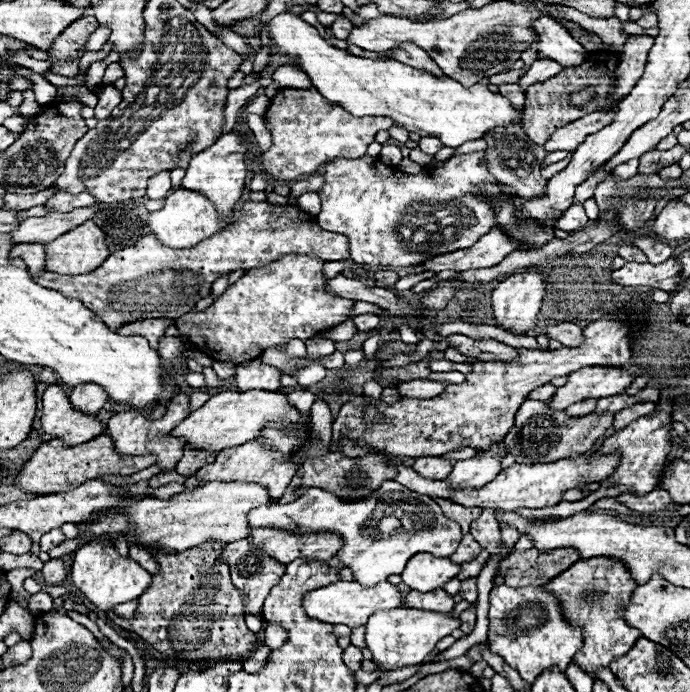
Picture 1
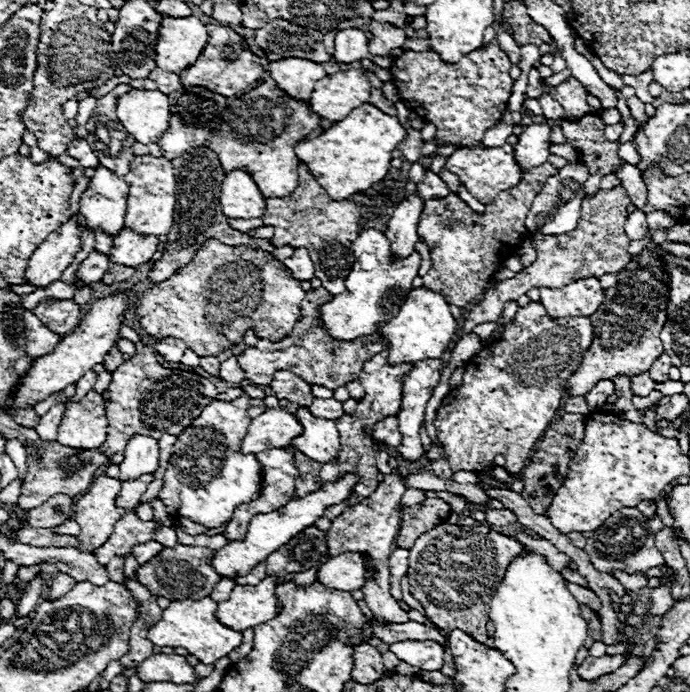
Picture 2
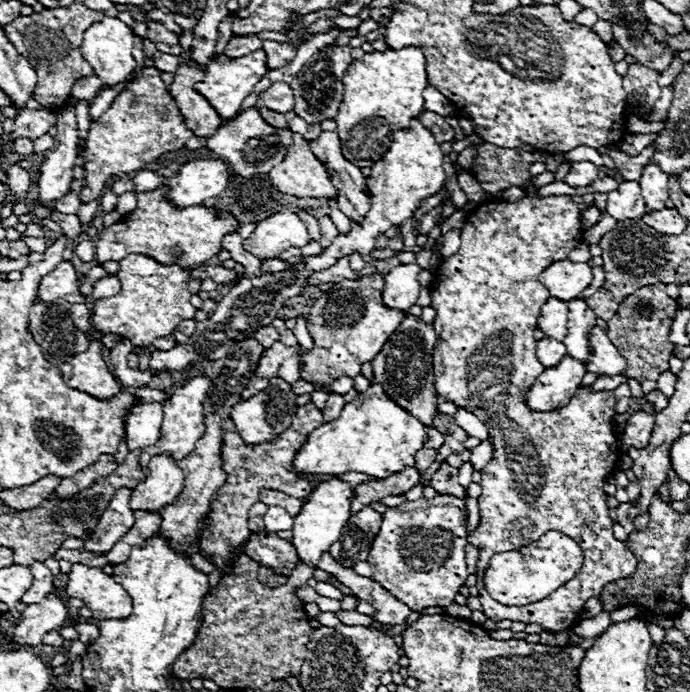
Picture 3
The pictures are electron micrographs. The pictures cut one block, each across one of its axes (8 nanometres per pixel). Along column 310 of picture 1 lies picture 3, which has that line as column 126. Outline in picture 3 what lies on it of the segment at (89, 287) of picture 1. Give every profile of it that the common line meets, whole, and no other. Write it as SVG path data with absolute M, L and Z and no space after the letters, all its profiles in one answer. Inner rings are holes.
M160 186L152 192L138 194L138 206L130 214L122 216L120 222L112 224L110 228L100 232L100 238L94 240L96 244L96 260L102 264L106 260L120 262L128 254L144 254L160 264L178 264L182 268L192 268L208 262L222 250L222 240L226 234L232 234L240 228L240 222L224 210L216 206L188 206L178 208L168 198L170 188Z

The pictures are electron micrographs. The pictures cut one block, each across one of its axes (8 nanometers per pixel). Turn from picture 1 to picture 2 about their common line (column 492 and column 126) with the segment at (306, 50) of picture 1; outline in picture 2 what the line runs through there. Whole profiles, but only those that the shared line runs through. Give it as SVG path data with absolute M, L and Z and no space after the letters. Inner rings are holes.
M130 90L122 94L116 112L128 134L142 144L158 142L170 126L170 102L158 90Z

